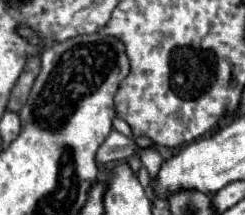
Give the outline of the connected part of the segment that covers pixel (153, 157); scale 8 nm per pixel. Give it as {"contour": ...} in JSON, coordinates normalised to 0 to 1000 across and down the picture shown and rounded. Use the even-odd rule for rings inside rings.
{"contour":[[[567,688],[567,707],[576,707],[576,753],[584,753],[584,772],[600,781],[616,837],[633,847],[633,837],[641,837],[641,809],[649,809],[649,781],[657,781],[657,753],[665,753],[657,716],[649,716],[633,688],[600,688],[600,698],[576,698],[576,688]]]}

